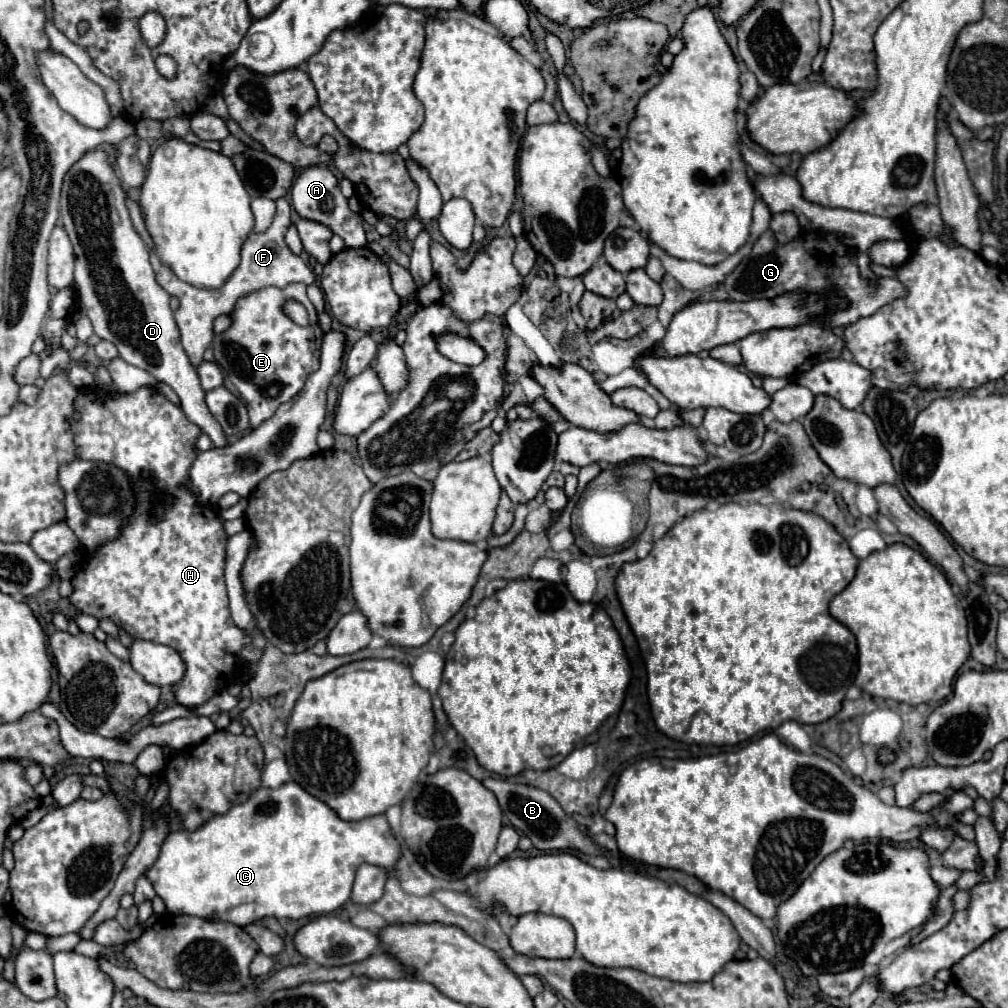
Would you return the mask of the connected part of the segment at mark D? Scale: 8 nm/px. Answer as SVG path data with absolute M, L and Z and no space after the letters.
M100 148L86 152L64 176L60 216L74 246L74 280L78 284L78 298L88 310L94 334L102 340L114 342L120 358L128 364L134 364L150 372L158 382L172 386L182 400L186 418L208 434L216 448L222 448L228 440L222 426L206 408L206 392L200 386L196 368L190 364L180 344L180 332L168 304L170 296L156 282L150 264L150 250L132 226L126 198L128 196L108 160L108 154Z

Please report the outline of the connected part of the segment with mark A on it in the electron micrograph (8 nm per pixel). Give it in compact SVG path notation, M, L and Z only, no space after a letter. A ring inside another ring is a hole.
M310 166L296 178L290 192L292 192L292 206L302 218L330 226L332 232L338 234L348 248L366 246L366 234L362 228L362 218L348 208L348 202L340 192L338 178L334 176L334 172L330 172L328 168L322 168L322 166Z

